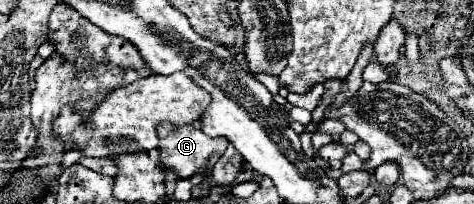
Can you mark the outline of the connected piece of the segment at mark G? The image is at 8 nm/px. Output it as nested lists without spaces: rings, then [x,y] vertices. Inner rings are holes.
[[[162,122],[158,126],[160,136],[160,160],[166,168],[176,170],[178,178],[190,178],[204,170],[212,156],[222,156],[230,144],[226,138],[212,138],[202,132],[202,128],[188,124],[176,126],[172,122]]]

